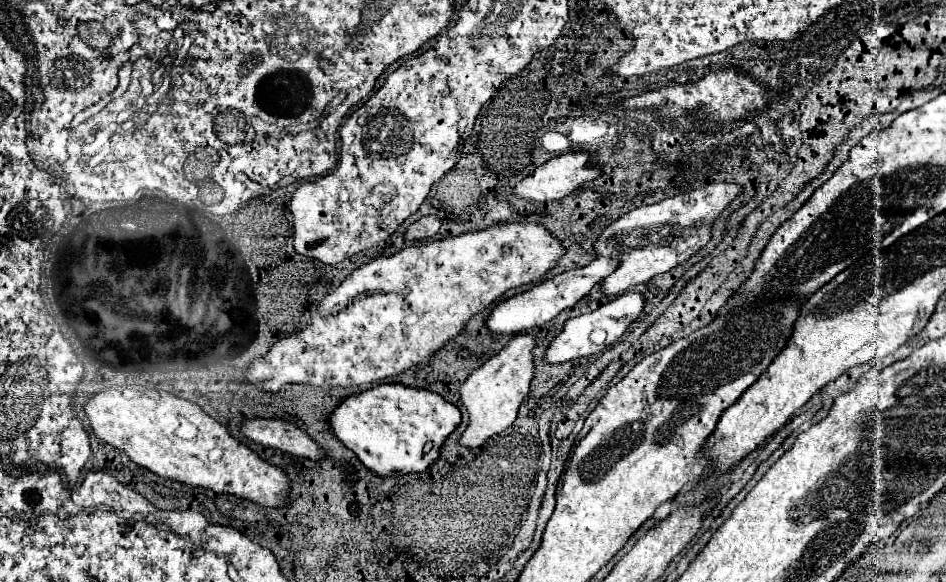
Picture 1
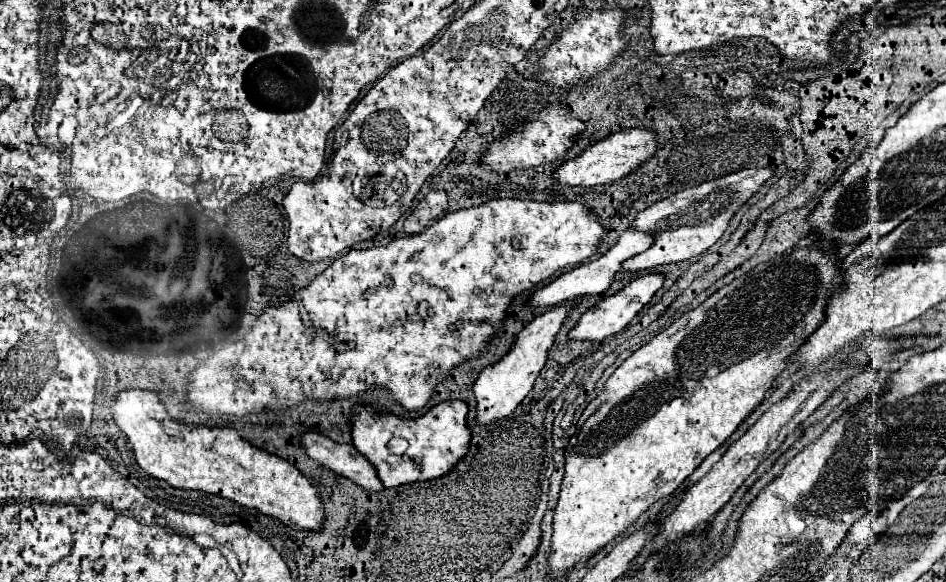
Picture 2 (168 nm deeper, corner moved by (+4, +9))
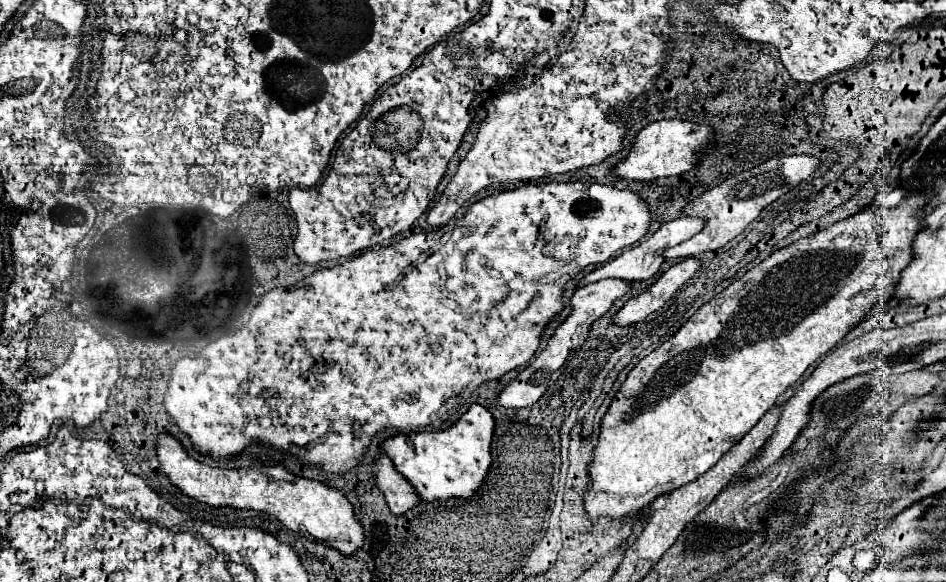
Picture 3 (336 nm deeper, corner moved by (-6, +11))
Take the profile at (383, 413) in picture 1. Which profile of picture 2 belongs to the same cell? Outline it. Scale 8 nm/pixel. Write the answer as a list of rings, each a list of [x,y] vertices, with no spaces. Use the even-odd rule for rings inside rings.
[[[463,401],[439,403],[431,407],[429,413],[417,417],[415,421],[375,413],[369,405],[359,405],[353,411],[353,445],[377,467],[379,479],[383,481],[385,487],[399,487],[417,481],[439,479],[447,475],[469,451],[471,431],[467,427],[467,403]],[[393,437],[401,437],[409,443],[403,455],[391,453],[389,441]]]

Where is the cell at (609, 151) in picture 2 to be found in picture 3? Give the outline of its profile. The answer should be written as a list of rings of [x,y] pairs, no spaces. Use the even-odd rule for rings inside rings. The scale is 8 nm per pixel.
[[[681,119],[649,123],[637,133],[631,145],[631,153],[611,167],[611,175],[631,181],[651,181],[657,177],[681,175],[697,163],[697,153],[705,149],[705,145],[709,145],[711,141],[713,141],[713,131],[705,125],[697,125]]]

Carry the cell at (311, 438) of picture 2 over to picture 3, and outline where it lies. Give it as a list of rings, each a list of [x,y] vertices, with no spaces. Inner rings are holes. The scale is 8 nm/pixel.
[[[379,455],[375,459],[373,473],[377,473],[377,487],[383,491],[391,513],[403,515],[413,505],[419,503],[419,497],[417,497],[413,485],[409,485],[405,481],[405,477],[401,477],[395,471],[395,465],[393,465],[393,461],[387,455]]]

